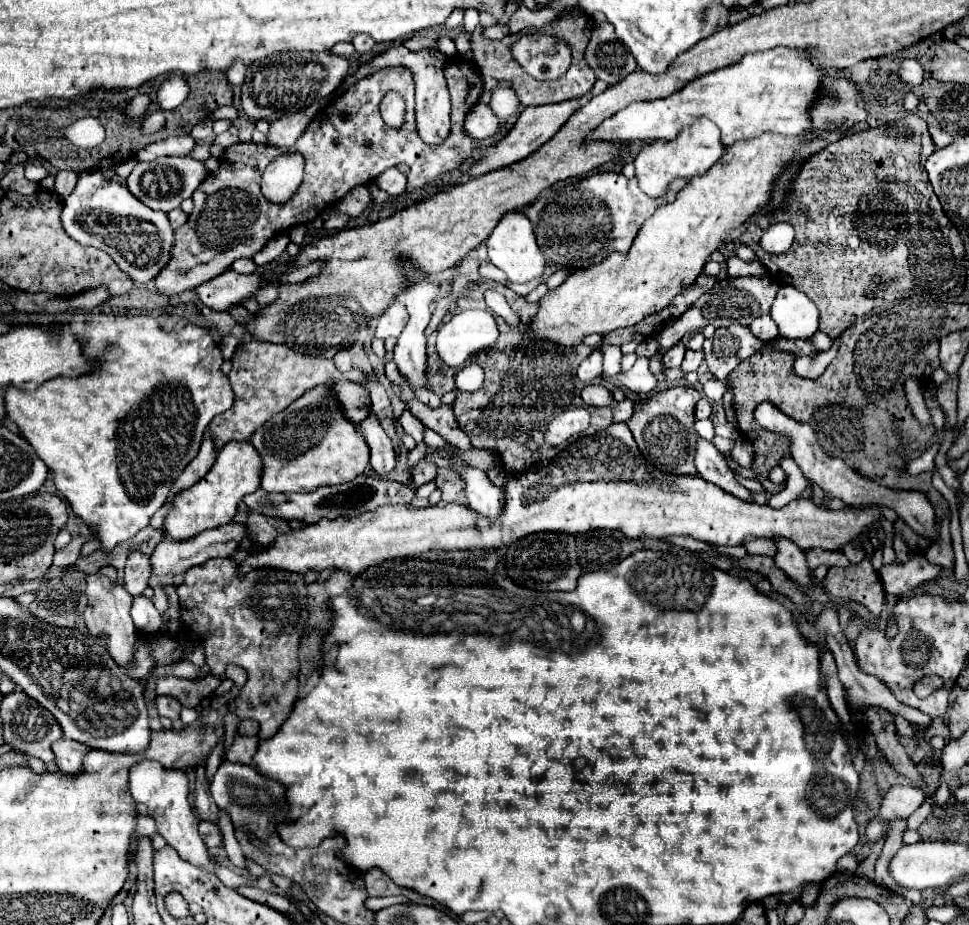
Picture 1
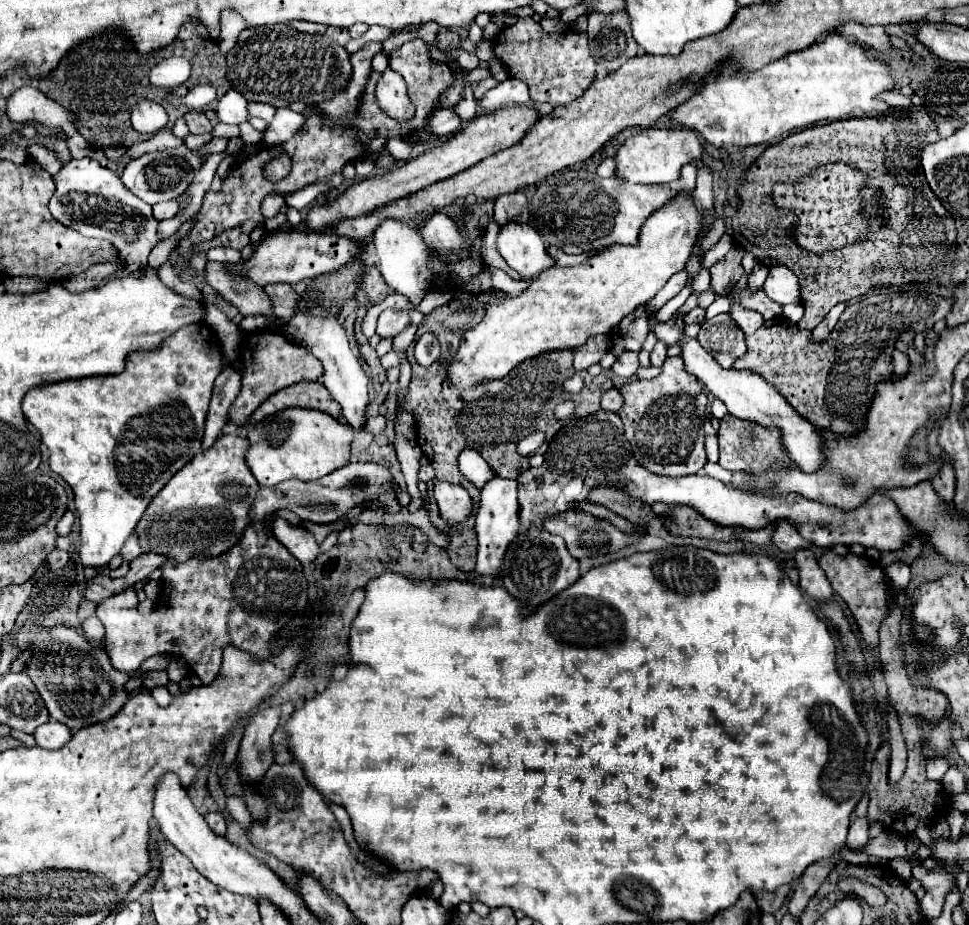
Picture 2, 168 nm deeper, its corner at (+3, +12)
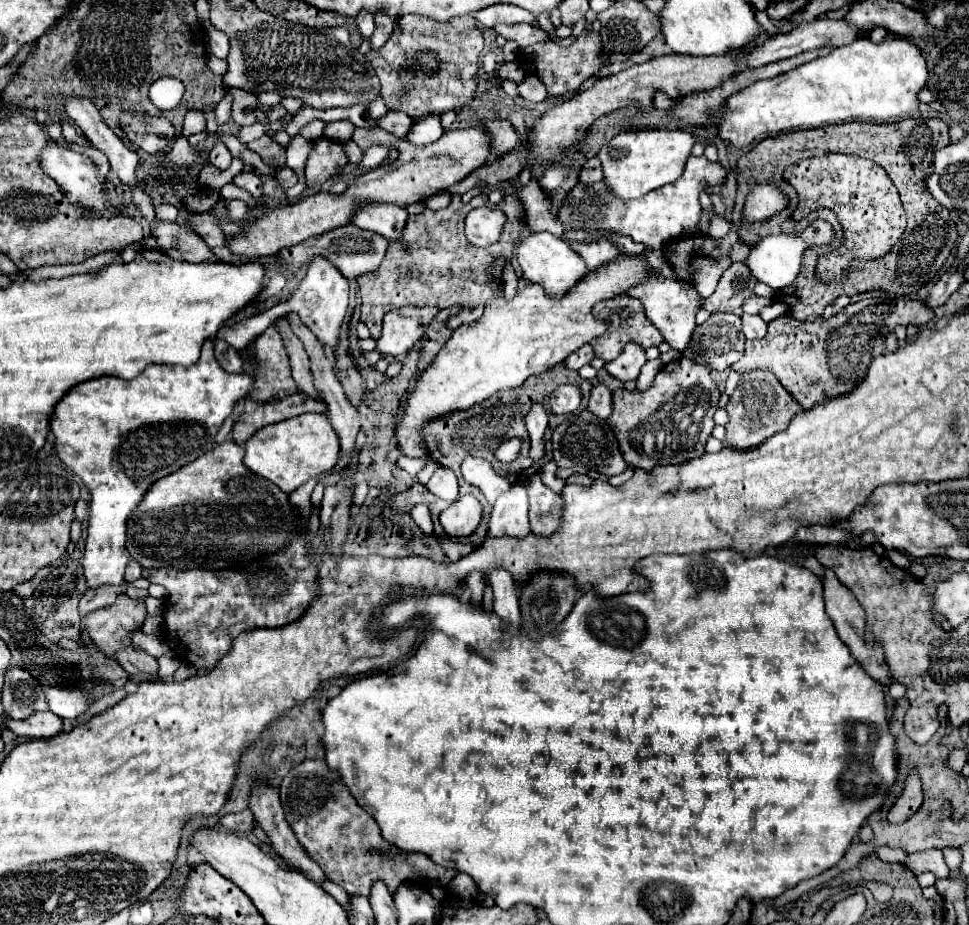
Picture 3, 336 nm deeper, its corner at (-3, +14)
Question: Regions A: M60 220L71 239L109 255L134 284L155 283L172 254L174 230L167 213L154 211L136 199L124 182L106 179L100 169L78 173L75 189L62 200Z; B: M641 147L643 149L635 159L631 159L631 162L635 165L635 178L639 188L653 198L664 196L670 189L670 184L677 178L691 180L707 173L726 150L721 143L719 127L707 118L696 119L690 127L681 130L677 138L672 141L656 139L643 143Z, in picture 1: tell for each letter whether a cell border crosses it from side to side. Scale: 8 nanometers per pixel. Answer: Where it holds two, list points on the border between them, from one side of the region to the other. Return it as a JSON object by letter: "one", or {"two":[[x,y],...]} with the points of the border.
{"A":"one","B":"one"}

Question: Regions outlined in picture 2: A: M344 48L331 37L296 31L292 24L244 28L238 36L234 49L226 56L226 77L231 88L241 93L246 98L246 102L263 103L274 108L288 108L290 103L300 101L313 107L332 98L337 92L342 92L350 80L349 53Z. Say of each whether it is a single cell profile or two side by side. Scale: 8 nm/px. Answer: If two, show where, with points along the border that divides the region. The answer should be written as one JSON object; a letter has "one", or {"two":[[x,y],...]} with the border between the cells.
{"A":"one"}

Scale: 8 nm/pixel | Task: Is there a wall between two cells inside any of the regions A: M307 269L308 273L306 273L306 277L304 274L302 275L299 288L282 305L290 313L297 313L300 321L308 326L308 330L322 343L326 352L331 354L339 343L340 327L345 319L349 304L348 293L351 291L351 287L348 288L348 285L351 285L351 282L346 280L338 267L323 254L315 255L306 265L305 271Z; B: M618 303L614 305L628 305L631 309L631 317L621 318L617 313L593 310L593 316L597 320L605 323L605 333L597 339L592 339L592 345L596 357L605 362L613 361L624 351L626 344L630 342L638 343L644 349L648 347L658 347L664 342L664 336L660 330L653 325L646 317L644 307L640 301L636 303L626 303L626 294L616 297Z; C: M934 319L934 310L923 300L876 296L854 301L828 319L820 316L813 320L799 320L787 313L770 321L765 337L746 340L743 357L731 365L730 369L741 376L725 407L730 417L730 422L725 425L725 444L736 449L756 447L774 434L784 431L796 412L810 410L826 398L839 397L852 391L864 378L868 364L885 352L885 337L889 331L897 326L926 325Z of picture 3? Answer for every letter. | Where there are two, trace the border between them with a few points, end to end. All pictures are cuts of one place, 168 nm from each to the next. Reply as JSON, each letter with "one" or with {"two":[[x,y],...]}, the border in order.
{"A":"one","B":"one","C":{"two":[[741,374],[745,370],[753,368],[770,371],[802,409]]}}

